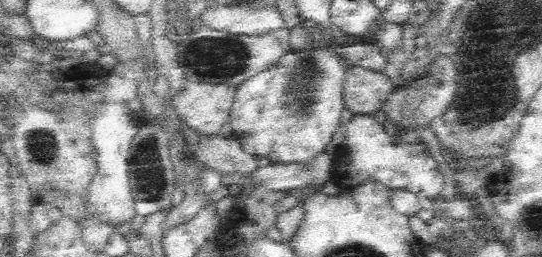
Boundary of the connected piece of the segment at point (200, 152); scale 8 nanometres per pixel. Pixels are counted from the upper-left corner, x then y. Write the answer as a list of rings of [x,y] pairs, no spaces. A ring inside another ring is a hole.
[[[202,136],[200,144],[190,146],[190,160],[202,162],[206,170],[216,170],[220,174],[238,172],[242,178],[254,174],[260,166],[252,154],[242,150],[240,140],[224,136]]]

